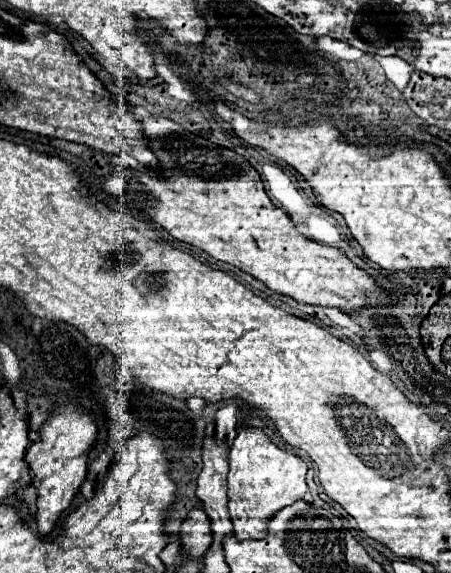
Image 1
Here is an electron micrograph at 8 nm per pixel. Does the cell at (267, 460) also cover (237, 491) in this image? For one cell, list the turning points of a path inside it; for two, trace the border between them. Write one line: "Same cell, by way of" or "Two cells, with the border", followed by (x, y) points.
Same cell, by way of (234, 483)

